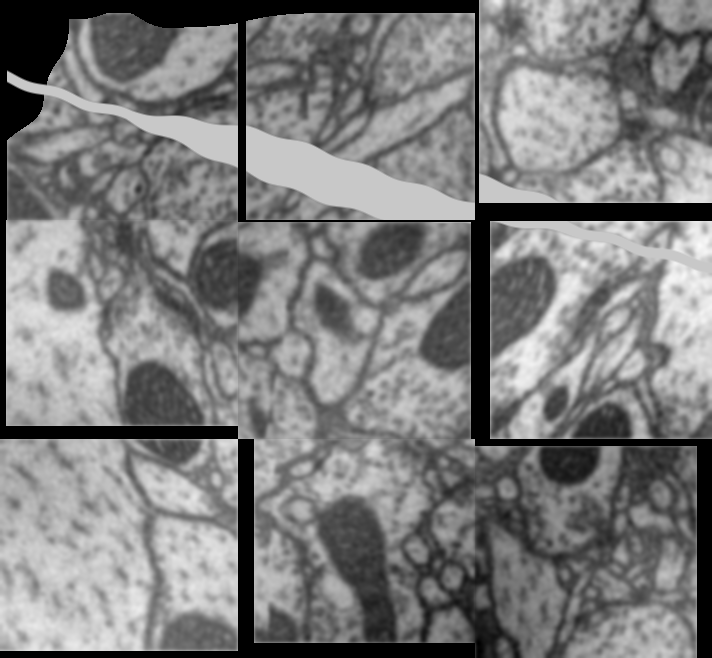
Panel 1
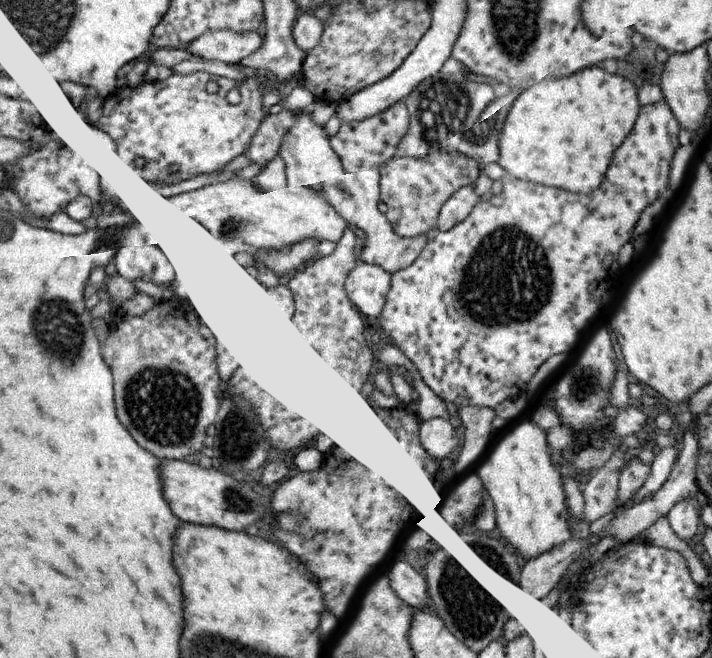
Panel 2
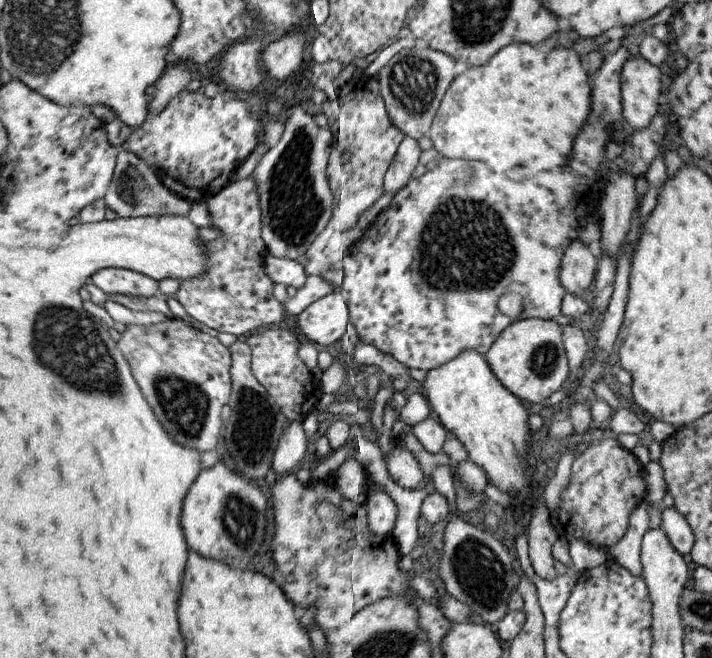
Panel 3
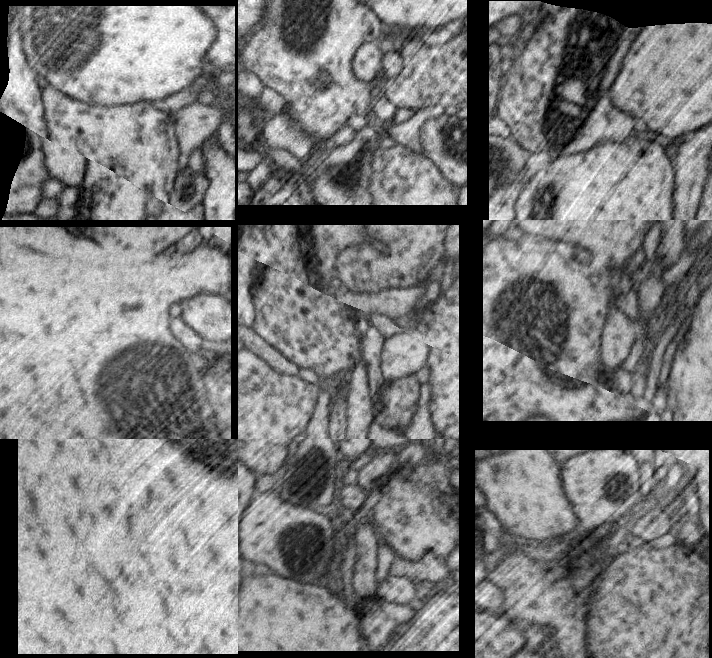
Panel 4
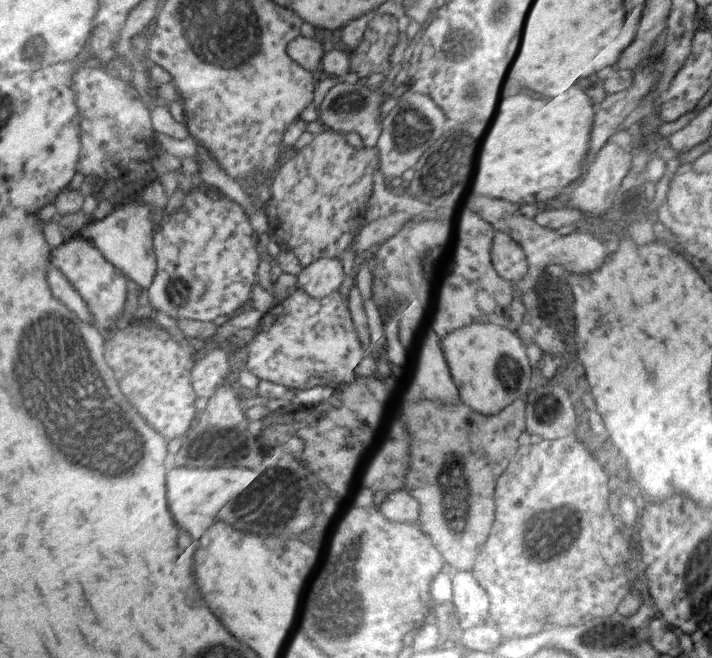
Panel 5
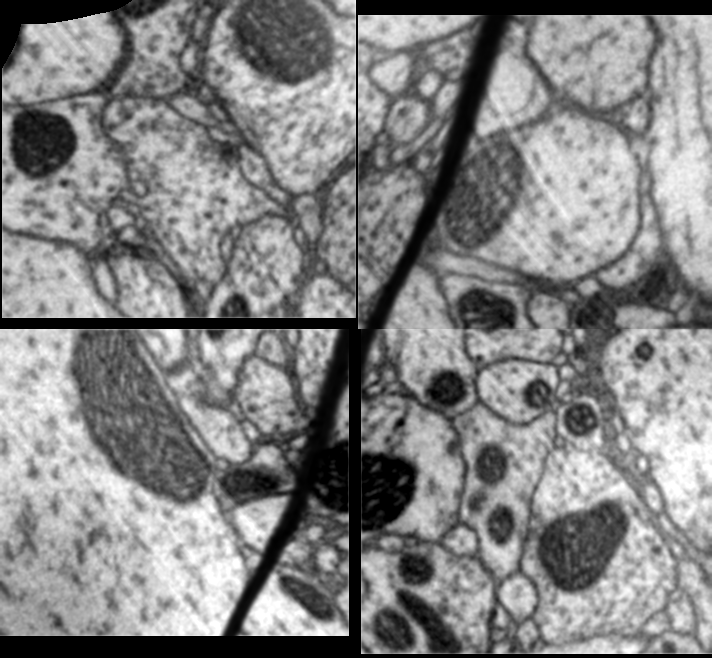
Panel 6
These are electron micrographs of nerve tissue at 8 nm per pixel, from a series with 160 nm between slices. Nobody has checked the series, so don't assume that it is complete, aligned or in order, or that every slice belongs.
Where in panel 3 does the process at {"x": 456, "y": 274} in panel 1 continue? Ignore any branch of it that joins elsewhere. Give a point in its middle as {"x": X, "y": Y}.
{"x": 400, "y": 172}

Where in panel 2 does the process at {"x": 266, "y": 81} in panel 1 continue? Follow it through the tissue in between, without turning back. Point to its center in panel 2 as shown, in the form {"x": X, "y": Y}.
{"x": 232, "y": 48}

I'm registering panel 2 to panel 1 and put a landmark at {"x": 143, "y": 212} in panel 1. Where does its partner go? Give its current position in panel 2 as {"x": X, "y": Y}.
{"x": 89, "y": 196}

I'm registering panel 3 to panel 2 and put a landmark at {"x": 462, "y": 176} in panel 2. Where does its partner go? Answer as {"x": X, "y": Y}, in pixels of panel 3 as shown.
{"x": 404, "y": 160}

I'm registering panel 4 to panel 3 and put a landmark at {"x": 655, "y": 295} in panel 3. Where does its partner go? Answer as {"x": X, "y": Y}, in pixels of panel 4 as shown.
{"x": 690, "y": 380}

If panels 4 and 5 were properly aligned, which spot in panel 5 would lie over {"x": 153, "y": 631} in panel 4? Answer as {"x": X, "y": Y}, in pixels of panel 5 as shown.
{"x": 35, "y": 588}

